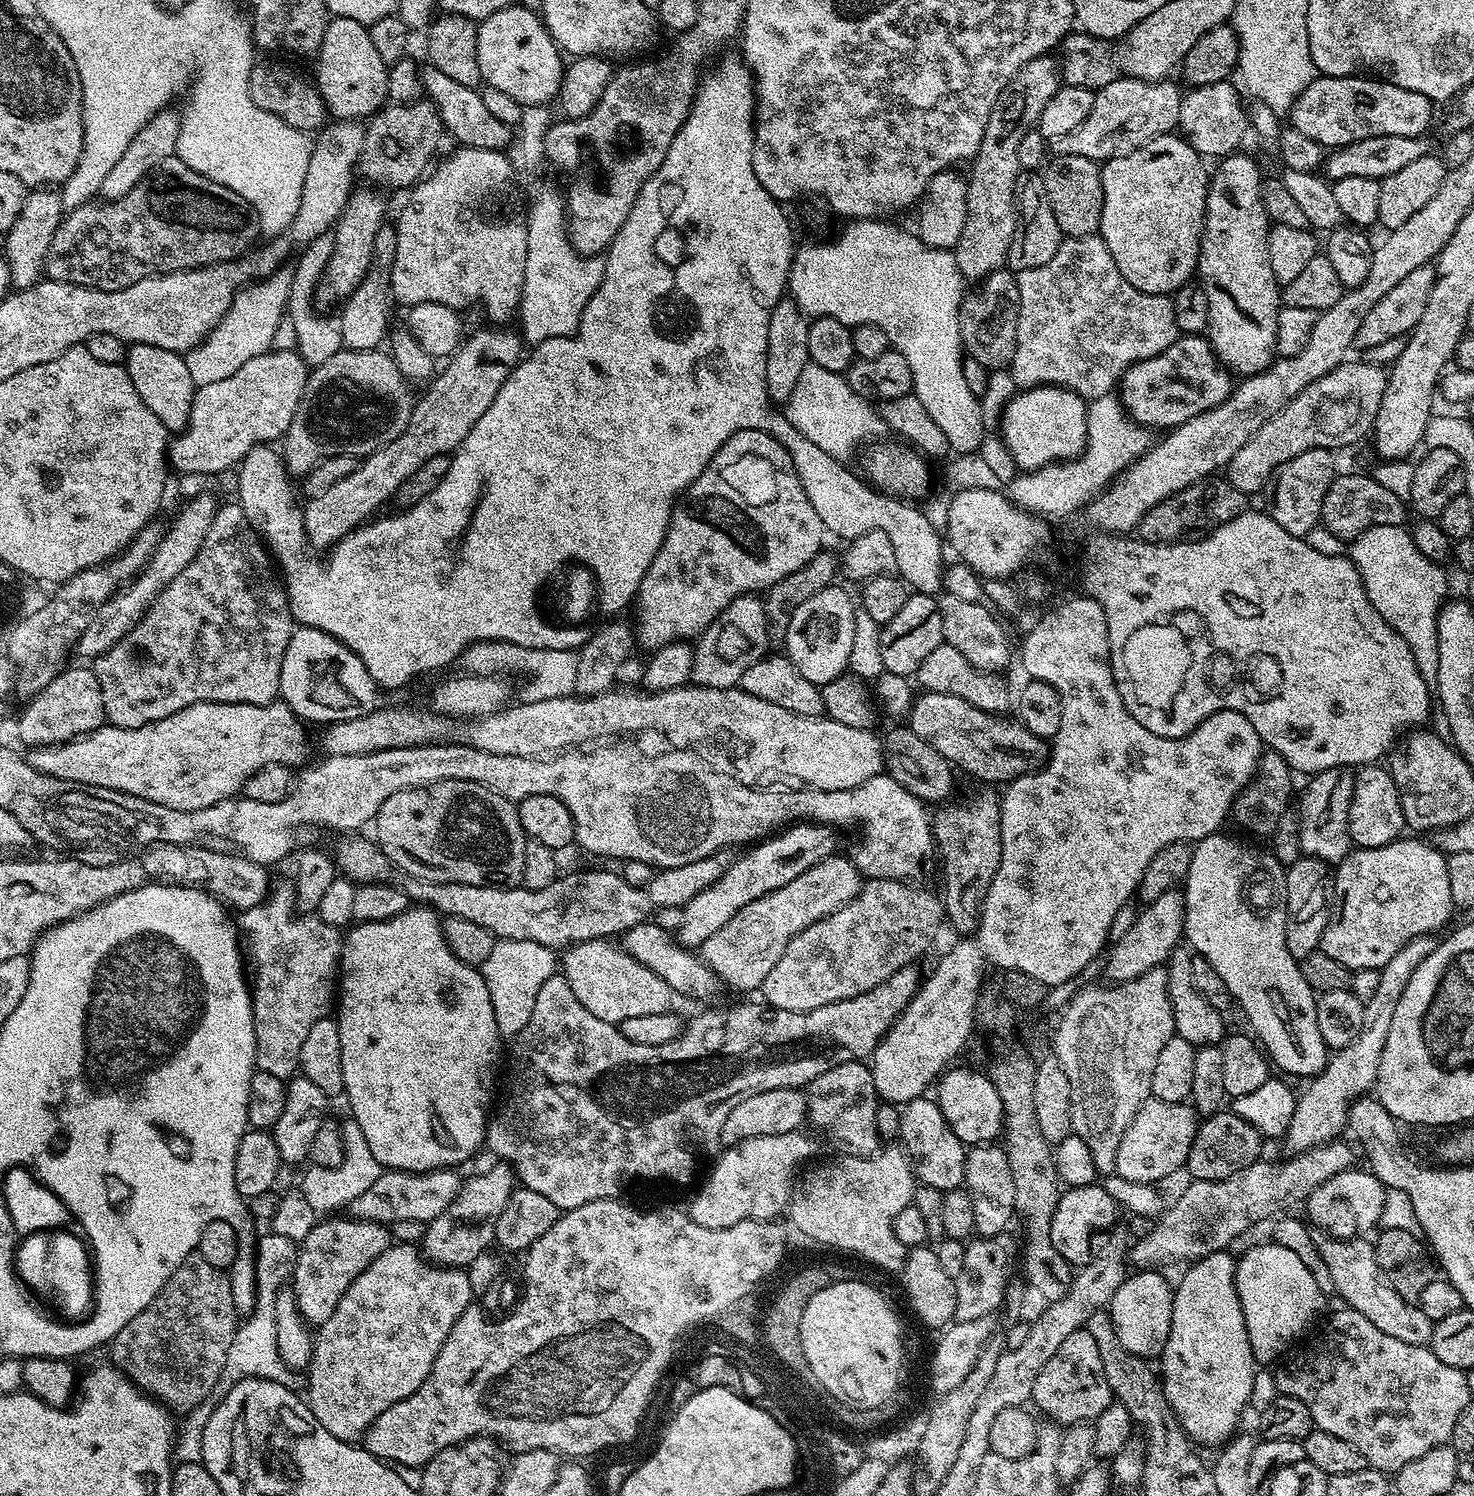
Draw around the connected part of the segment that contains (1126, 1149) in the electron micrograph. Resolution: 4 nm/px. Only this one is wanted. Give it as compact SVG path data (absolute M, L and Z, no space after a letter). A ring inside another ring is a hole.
M1150 1098L1134 1114L1122 1142L1118 1142L1115 1175L1126 1178L1131 1184L1155 1185L1183 1169L1188 1162L1192 1139L1198 1127L1198 1113L1191 1103L1162 1102Z

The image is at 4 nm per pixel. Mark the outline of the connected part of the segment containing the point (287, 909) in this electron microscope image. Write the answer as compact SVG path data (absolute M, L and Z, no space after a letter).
M280 884L271 889L268 899L263 900L261 904L253 908L245 908L239 913L238 928L241 933L252 943L252 960L250 956L250 964L256 967L256 984L251 985L252 994L252 1013L254 1014L254 1034L256 1035L256 1067L259 1071L266 1074L274 1074L276 1078L282 1078L287 1081L289 1078L297 1075L300 1066L300 1055L302 1054L302 1042L306 1042L308 1031L314 1027L314 1022L325 1019L329 1015L328 1007L333 1007L334 993L338 988L338 969L340 967L340 954L342 951L342 932L341 929L330 926L326 922L322 922L319 915L316 914L297 914L296 893L293 885Z

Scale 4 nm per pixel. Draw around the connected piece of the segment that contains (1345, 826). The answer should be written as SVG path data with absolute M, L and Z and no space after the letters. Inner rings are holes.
M1331 768L1315 773L1312 780L1304 788L1304 793L1299 793L1298 815L1300 817L1300 850L1303 855L1313 856L1319 860L1324 860L1333 866L1345 860L1354 845L1350 838L1350 802L1354 798L1354 782L1356 777L1353 769L1350 768Z

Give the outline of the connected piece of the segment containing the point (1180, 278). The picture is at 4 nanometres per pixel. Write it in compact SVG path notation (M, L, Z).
M1179 134L1156 136L1154 139L1148 140L1142 147L1134 149L1130 154L1115 156L1112 160L1103 161L1100 173L1102 174L1104 201L1102 202L1102 218L1098 234L1106 242L1106 250L1110 250L1110 258L1114 258L1114 266L1118 266L1118 270L1122 270L1122 278L1126 278L1126 282L1130 282L1130 286L1134 286L1146 294L1166 296L1176 293L1183 284L1187 284L1193 279L1200 263L1200 240L1204 236L1204 215L1206 214L1206 198L1210 179L1209 169L1204 169L1204 164L1206 164L1205 157L1198 155L1188 145L1188 141Z

